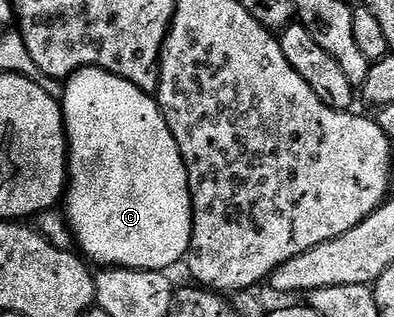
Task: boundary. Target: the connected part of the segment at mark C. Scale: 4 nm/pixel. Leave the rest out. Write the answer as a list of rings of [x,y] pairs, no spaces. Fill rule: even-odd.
[[[90,65],[78,69],[72,77],[66,78],[63,90],[63,122],[67,132],[67,191],[65,194],[65,216],[71,224],[71,233],[82,256],[88,262],[96,261],[99,267],[118,267],[120,269],[138,269],[140,271],[171,271],[175,264],[186,258],[193,235],[193,211],[191,210],[191,192],[189,191],[189,175],[185,167],[185,159],[181,159],[181,147],[177,147],[177,139],[173,139],[173,131],[169,131],[169,123],[165,123],[165,115],[159,109],[158,100],[152,94],[141,91],[133,83],[121,79],[104,69]]]

